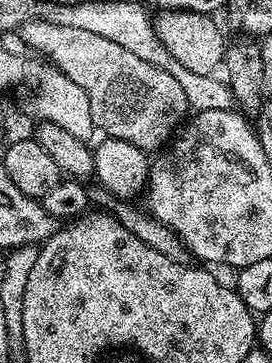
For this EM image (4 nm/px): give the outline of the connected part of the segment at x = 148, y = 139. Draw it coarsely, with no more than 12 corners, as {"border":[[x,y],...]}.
{"border":[[25,21],[104,137],[152,152],[188,115],[181,84],[116,41]]}

